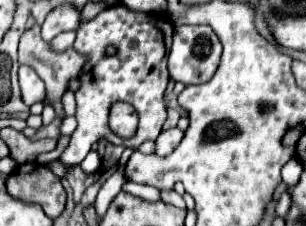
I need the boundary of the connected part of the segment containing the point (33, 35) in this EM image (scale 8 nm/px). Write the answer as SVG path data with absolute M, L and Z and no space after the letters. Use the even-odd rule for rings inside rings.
M40 25L30 27L22 35L20 47L18 47L18 63L34 67L34 71L46 83L48 97L58 117L64 117L60 107L60 97L66 91L68 81L80 73L84 59L86 57L72 47L62 53L52 51L50 45L40 37Z

